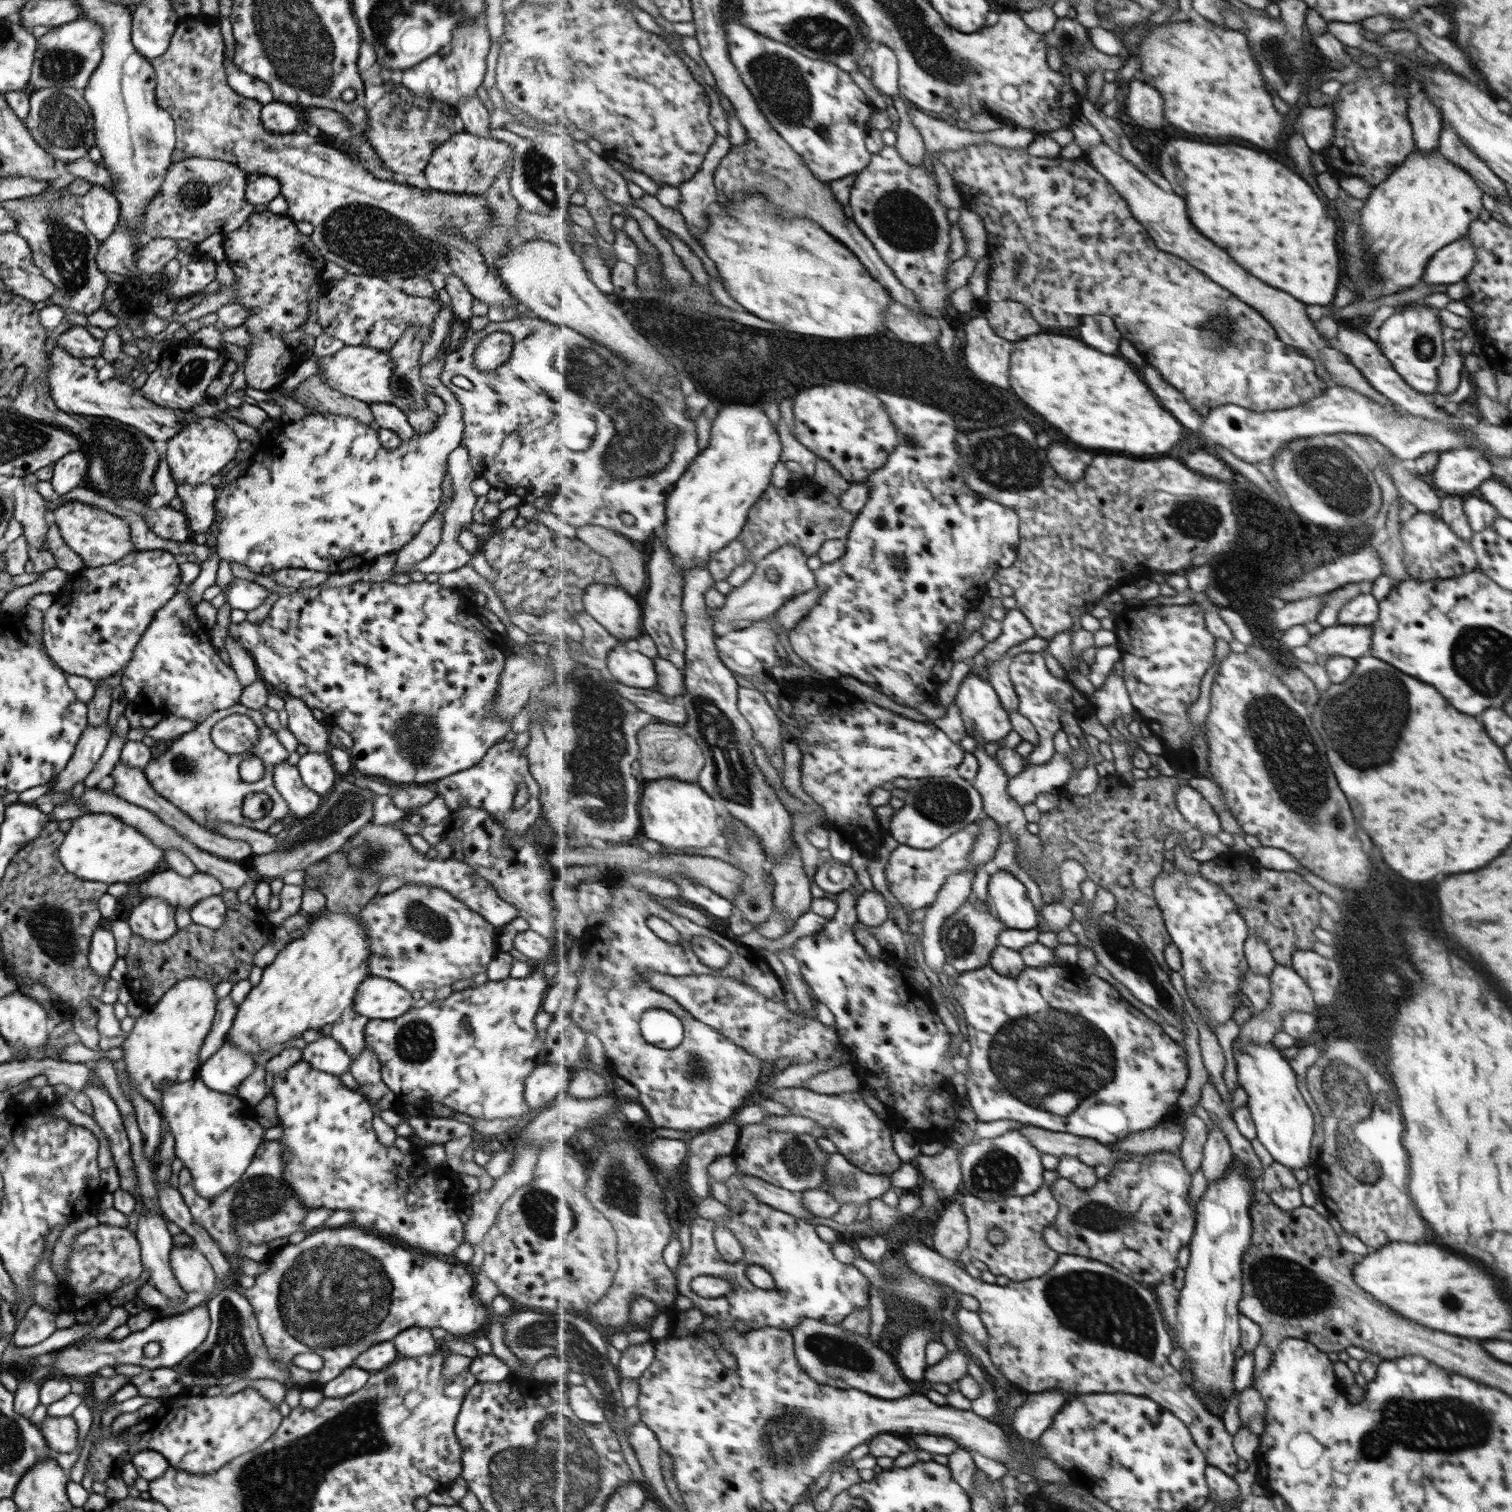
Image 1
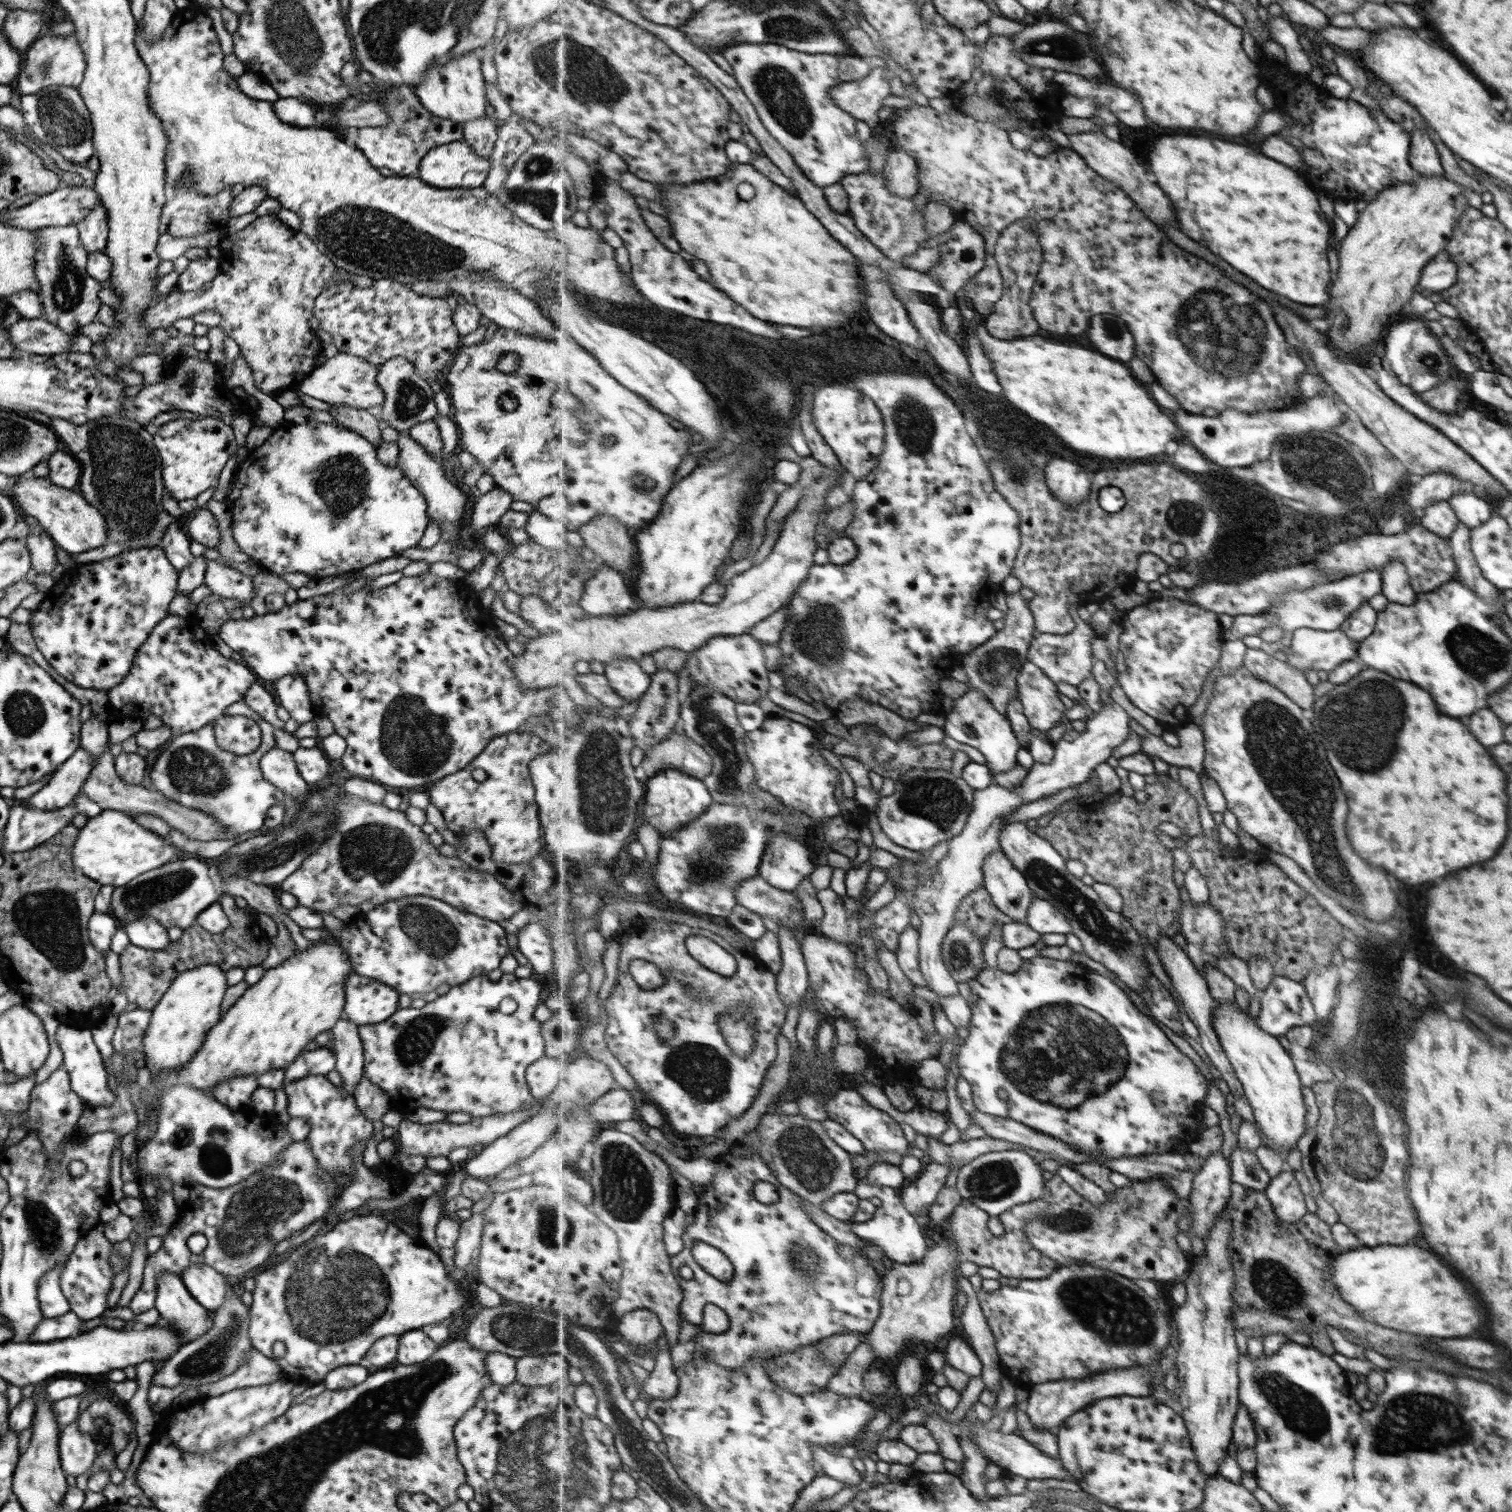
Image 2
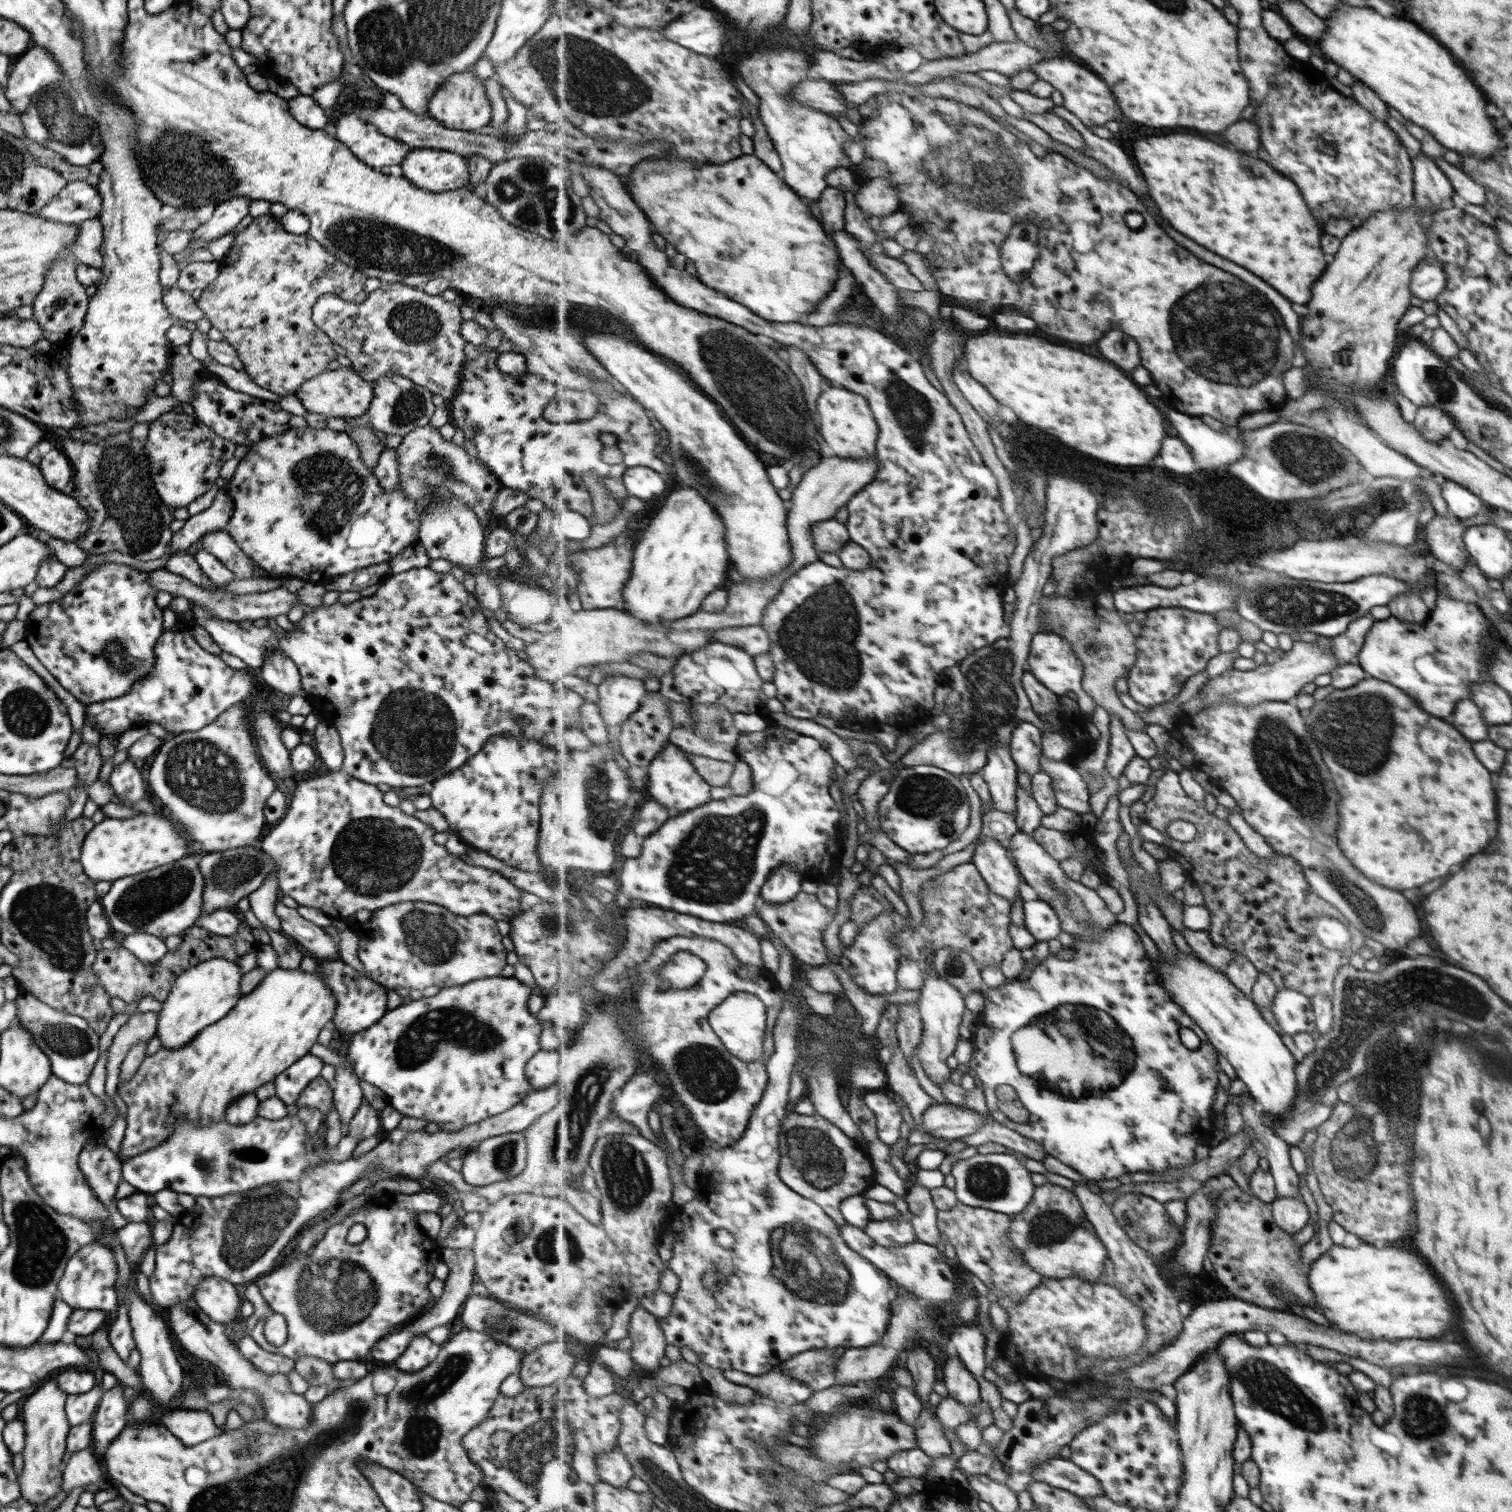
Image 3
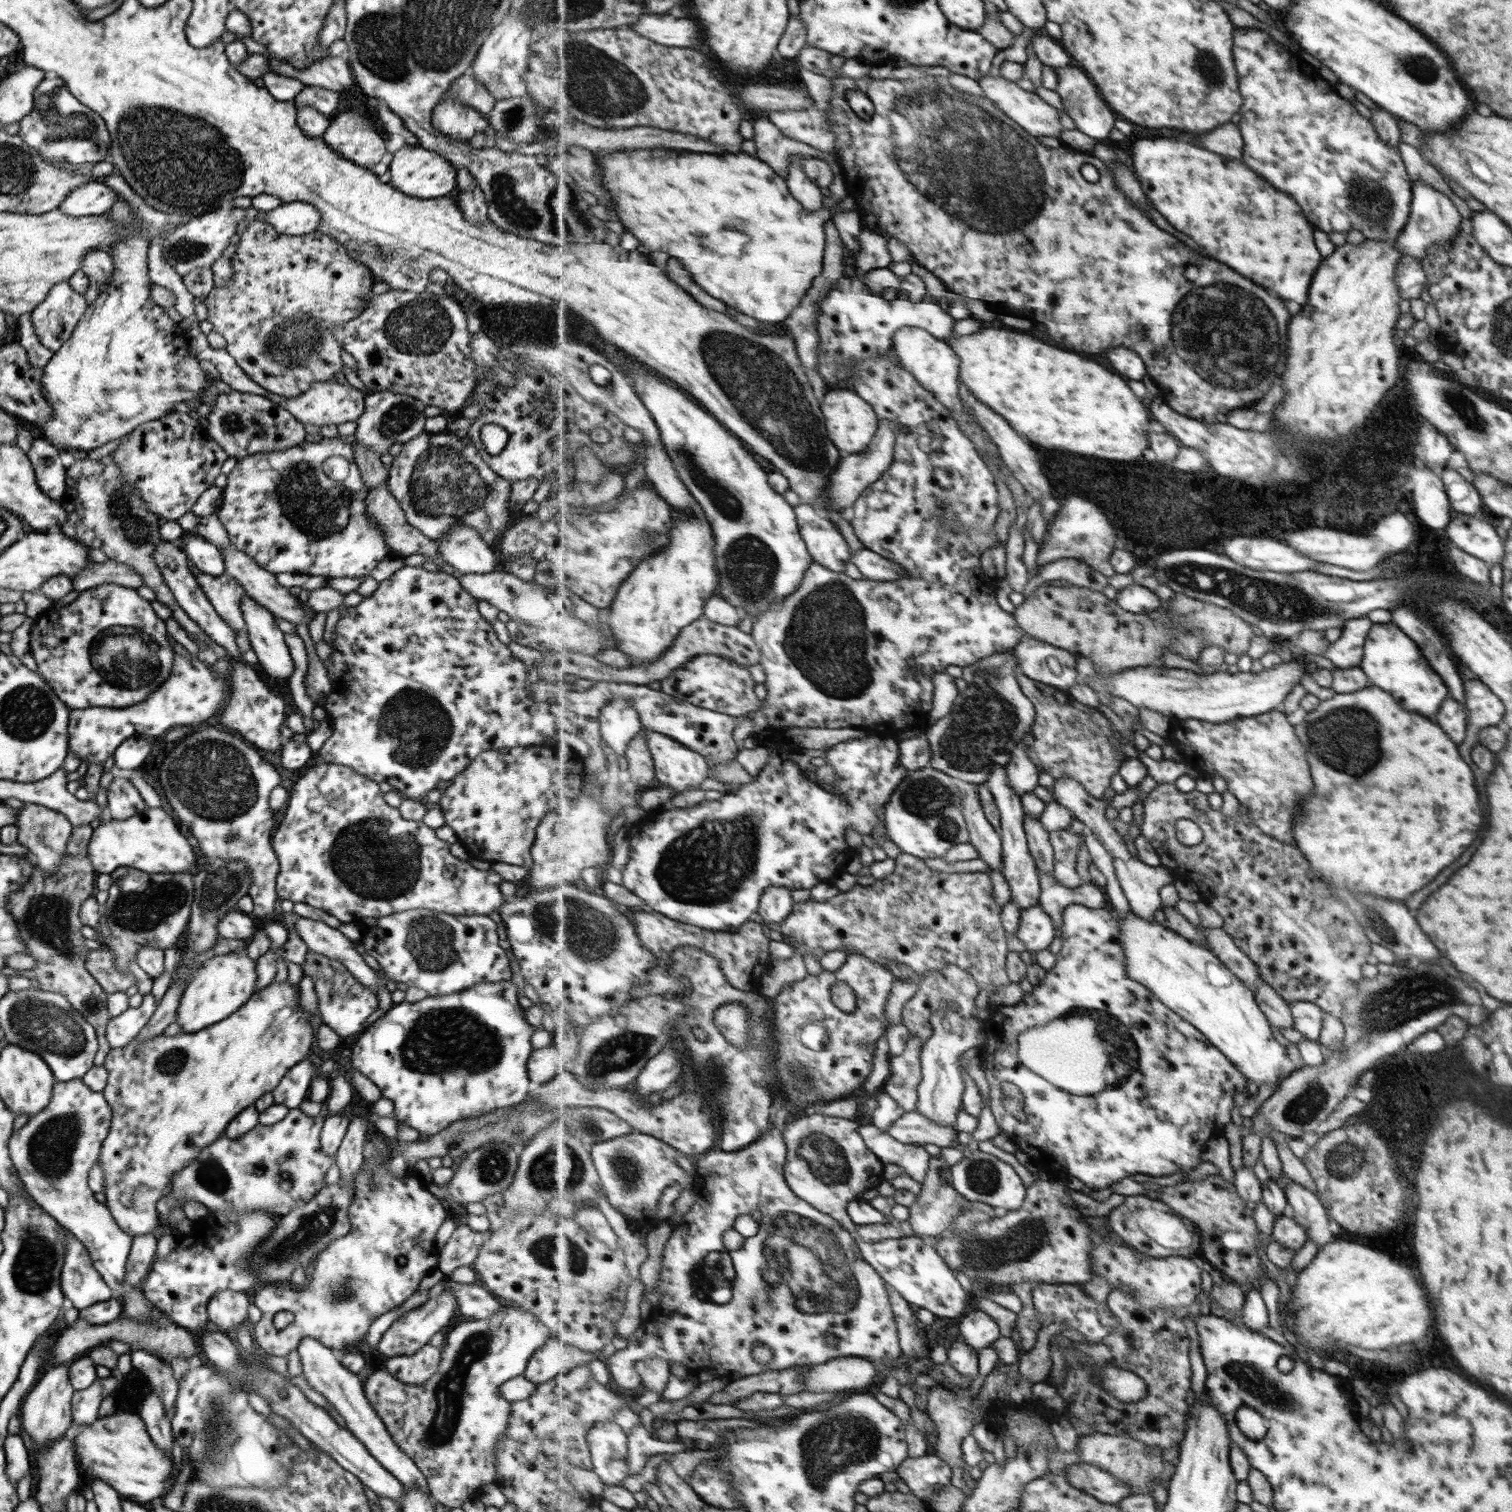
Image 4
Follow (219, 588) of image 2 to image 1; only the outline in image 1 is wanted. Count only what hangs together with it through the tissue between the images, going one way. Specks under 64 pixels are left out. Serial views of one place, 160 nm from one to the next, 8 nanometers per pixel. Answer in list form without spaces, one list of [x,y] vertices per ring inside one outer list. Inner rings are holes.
[[[233,578],[227,584],[224,600],[226,600],[231,609],[237,608],[237,610],[243,610],[243,612],[247,613],[249,610],[257,608],[270,593],[253,581]]]

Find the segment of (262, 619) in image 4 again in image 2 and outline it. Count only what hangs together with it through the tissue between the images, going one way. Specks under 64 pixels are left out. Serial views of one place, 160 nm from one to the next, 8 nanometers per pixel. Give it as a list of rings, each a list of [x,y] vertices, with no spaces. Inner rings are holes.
[[[281,676],[273,683],[275,694],[288,718],[294,720],[300,728],[312,724],[316,713],[308,698],[308,690],[299,676]]]

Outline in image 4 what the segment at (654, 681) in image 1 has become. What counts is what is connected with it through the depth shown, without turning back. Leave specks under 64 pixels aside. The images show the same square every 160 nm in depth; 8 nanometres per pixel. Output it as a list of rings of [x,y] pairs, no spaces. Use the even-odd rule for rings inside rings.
[[[617,696],[601,712],[598,733],[617,756],[627,752],[629,743],[644,729],[640,714],[629,698]]]

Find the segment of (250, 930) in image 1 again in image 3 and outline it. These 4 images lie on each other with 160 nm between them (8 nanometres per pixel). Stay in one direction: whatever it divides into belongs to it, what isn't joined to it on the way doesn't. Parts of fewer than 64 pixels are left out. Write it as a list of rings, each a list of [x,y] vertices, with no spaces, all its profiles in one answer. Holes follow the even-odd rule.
[[[243,919],[237,932],[231,936],[217,936],[213,932],[207,932],[205,928],[191,926],[182,933],[178,947],[171,952],[167,951],[155,963],[142,963],[128,950],[120,946],[113,950],[101,949],[96,951],[91,968],[99,984],[110,997],[117,996],[128,1004],[135,996],[151,995],[155,1000],[163,1002],[169,994],[173,981],[185,969],[210,958],[222,958],[236,962],[241,955],[248,952],[259,952],[259,948],[263,944],[253,938],[250,930],[251,928],[245,924]]]

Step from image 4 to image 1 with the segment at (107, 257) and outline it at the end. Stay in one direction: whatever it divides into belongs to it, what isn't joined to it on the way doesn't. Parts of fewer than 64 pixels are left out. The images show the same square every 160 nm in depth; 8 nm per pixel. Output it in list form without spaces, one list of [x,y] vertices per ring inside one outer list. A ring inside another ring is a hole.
[[[95,184],[79,198],[78,203],[79,218],[85,229],[97,241],[105,241],[119,222],[119,204],[110,188]]]

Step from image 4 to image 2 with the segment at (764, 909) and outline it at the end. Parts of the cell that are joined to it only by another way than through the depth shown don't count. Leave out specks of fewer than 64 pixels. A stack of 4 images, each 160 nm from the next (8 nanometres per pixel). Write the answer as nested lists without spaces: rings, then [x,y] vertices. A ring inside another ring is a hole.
[[[776,832],[768,844],[764,859],[760,866],[760,875],[765,877],[775,888],[792,892],[797,890],[799,884],[813,872],[815,868],[811,848],[795,839],[791,832]]]

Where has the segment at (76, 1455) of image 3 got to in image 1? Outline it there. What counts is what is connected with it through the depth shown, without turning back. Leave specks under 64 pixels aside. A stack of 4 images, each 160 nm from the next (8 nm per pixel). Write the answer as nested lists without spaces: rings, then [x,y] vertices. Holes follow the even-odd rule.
[[[71,1415],[46,1416],[40,1424],[39,1431],[55,1454],[69,1454],[69,1452],[78,1450],[77,1426]]]

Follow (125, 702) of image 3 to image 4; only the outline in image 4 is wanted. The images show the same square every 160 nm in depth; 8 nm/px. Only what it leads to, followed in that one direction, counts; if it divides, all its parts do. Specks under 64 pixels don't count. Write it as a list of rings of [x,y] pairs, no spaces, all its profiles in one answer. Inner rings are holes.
[[[173,652],[173,663],[169,677],[157,687],[143,702],[127,708],[90,707],[71,709],[67,722],[68,750],[77,755],[85,766],[103,764],[126,738],[138,736],[162,736],[169,729],[199,724],[219,714],[221,704],[229,698],[227,674],[217,674],[213,666],[203,664],[196,655],[186,652],[180,656]]]

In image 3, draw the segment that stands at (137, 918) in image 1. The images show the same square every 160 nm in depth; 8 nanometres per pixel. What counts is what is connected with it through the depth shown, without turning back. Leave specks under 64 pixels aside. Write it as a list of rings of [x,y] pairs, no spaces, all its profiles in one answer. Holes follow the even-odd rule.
[[[146,931],[125,935],[120,946],[128,950],[142,963],[155,963],[167,952],[163,939]]]

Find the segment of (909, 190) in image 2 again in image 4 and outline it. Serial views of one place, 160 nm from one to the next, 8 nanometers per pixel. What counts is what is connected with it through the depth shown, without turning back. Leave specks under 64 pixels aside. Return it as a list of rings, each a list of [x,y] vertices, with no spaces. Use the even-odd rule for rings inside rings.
[[[665,148],[627,150],[601,156],[599,174],[603,186],[613,196],[612,204],[615,204],[625,231],[632,233],[639,244],[652,252],[666,252],[669,257],[679,260],[681,268],[687,268],[693,274],[693,280],[705,293],[761,322],[787,320],[813,286],[811,280],[824,272],[826,223],[833,218],[835,211],[861,211],[857,198],[851,195],[829,205],[828,209],[808,210],[793,197],[788,181],[771,165],[758,156],[744,153],[695,154],[671,152]],[[721,248],[727,248],[727,252],[723,254]]]

